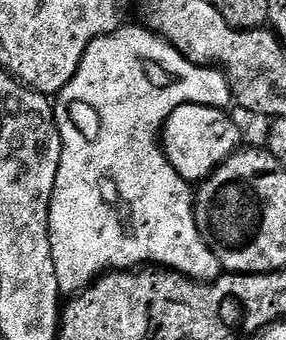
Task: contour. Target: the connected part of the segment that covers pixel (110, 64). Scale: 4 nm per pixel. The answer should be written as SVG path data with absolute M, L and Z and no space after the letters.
M133 23L116 30L115 33L106 33L94 40L88 47L88 51L84 51L84 59L80 63L76 75L56 94L56 100L53 102L54 118L58 120L58 130L62 140L62 158L60 167L56 171L56 187L50 204L50 242L52 243L52 263L56 267L58 289L64 295L81 293L89 285L93 285L99 277L109 274L111 271L130 271L135 267L165 267L173 269L175 273L183 273L186 277L193 277L199 283L214 281L220 276L220 266L216 255L206 246L205 241L202 240L202 232L198 230L198 221L194 217L196 197L192 192L191 182L184 180L170 166L170 161L162 152L160 144L163 125L172 115L172 111L176 111L176 107L181 105L212 106L214 109L229 110L231 108L229 105L232 105L232 94L225 73L214 67L195 65L180 51L173 49L166 40L162 40L145 27L137 29Z

